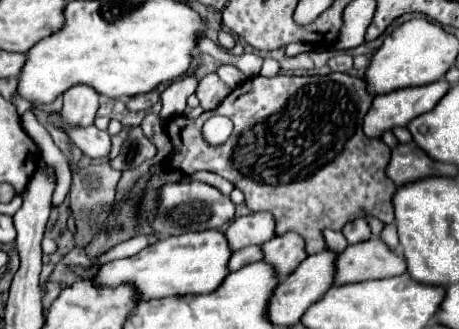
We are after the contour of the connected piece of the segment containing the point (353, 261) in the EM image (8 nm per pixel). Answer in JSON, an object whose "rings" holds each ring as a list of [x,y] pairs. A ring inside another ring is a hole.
{"rings":[[[372,236],[366,242],[348,246],[336,256],[332,286],[364,282],[372,278],[390,278],[404,272],[404,260],[396,252],[392,252],[378,236]]]}

